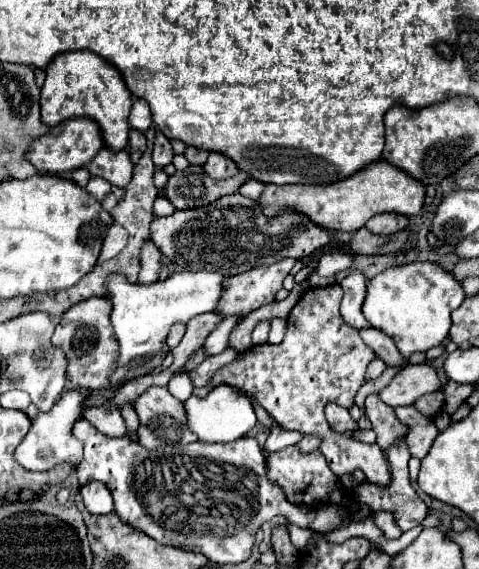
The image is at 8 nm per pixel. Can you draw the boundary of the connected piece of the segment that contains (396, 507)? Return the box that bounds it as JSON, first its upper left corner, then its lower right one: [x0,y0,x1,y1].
[355,441,427,531]

